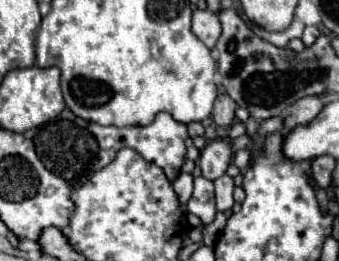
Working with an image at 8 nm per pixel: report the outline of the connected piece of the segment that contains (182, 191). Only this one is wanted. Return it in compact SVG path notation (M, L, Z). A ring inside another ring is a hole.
M180 173L176 179L174 179L174 191L178 193L180 197L180 203L186 205L186 201L190 199L192 195L192 175L190 173Z

